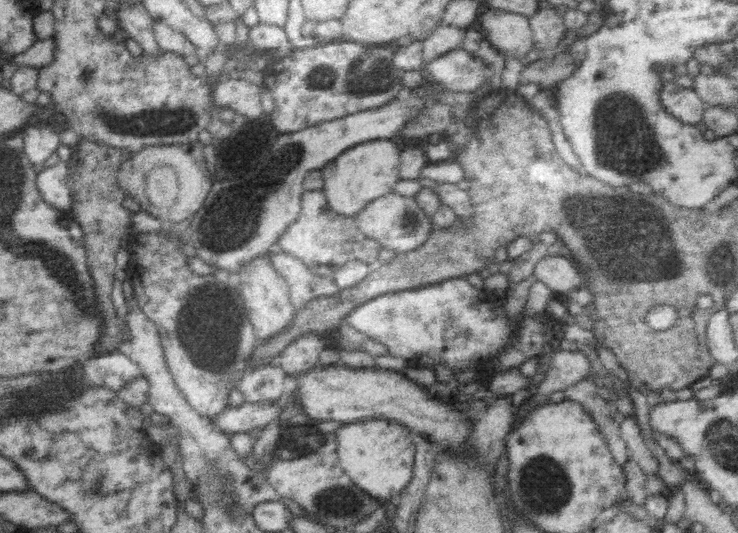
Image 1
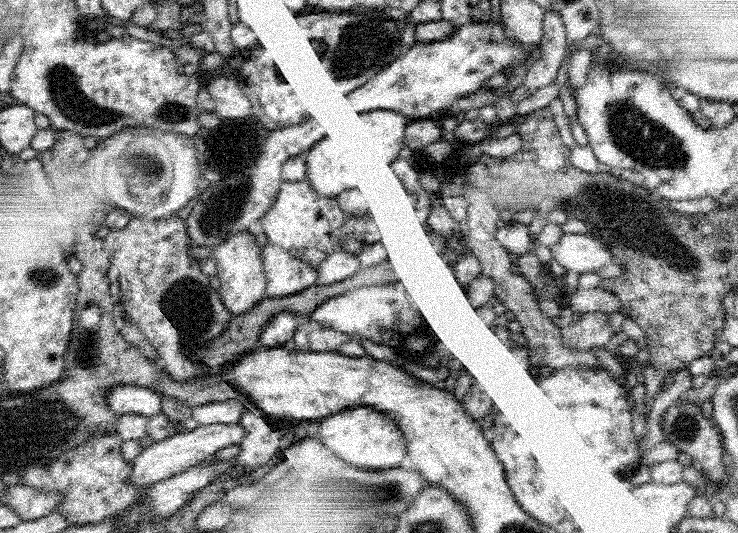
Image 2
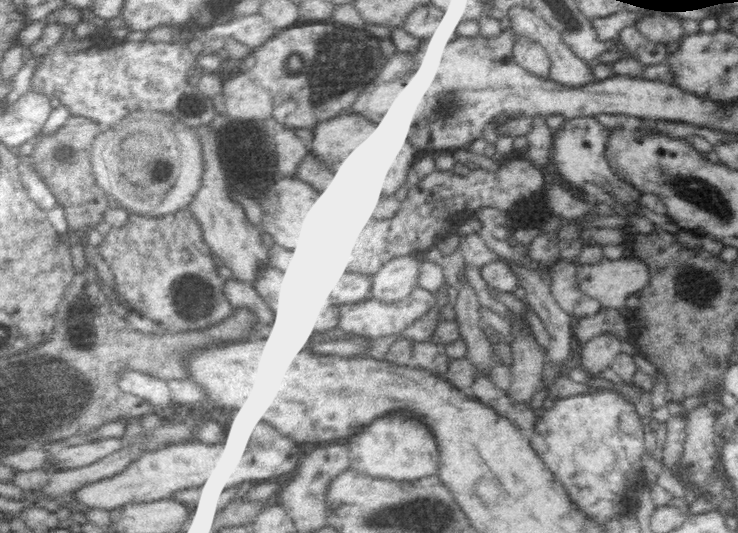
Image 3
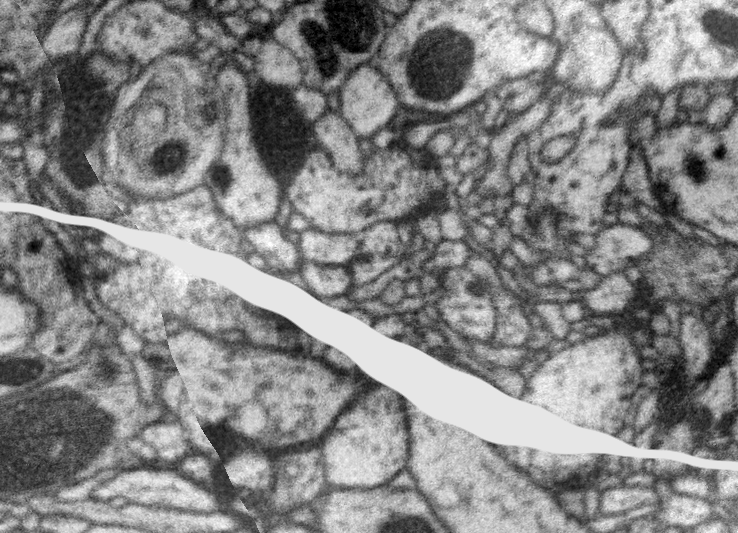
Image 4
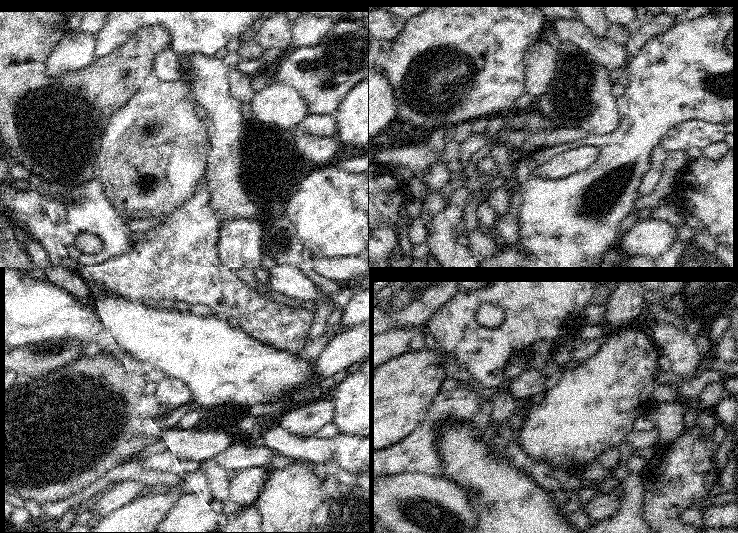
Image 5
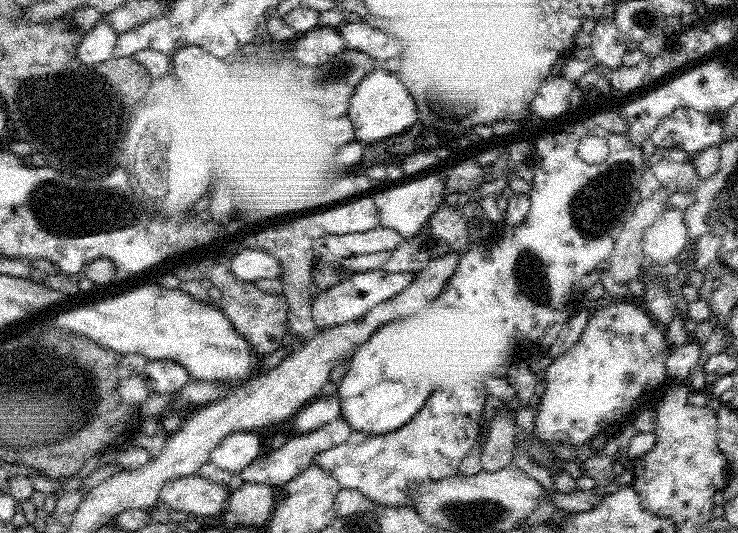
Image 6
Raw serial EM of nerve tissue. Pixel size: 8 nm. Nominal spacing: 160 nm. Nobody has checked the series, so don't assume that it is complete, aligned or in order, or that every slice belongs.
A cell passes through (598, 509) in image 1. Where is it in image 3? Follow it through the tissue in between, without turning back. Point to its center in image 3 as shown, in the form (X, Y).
(592, 445)

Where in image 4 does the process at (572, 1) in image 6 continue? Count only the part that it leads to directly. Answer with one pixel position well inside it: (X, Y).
(449, 49)

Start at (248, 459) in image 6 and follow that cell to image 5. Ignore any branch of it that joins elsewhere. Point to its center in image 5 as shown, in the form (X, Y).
(186, 444)

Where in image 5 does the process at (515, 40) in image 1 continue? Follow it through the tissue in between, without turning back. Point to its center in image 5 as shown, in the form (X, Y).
(541, 60)

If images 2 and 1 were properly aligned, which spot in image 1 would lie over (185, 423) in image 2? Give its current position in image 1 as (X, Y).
(185, 404)

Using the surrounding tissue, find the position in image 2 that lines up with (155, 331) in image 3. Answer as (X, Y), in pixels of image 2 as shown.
(162, 358)

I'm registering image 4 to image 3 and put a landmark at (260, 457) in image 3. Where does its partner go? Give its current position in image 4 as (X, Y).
(230, 463)

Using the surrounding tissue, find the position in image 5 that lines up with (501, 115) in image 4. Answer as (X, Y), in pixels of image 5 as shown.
(491, 138)

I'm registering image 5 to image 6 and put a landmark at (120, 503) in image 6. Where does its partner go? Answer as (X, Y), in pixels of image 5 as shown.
(133, 526)

